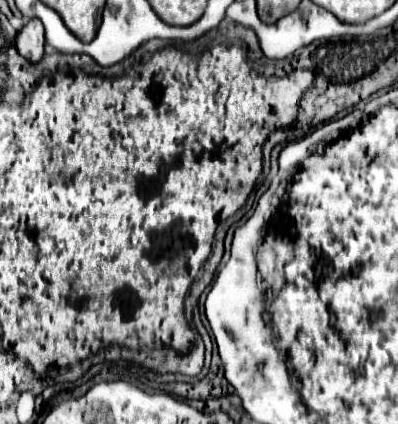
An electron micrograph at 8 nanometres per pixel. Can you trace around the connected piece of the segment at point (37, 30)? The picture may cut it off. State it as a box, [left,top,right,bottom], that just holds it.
[17,19,45,63]

